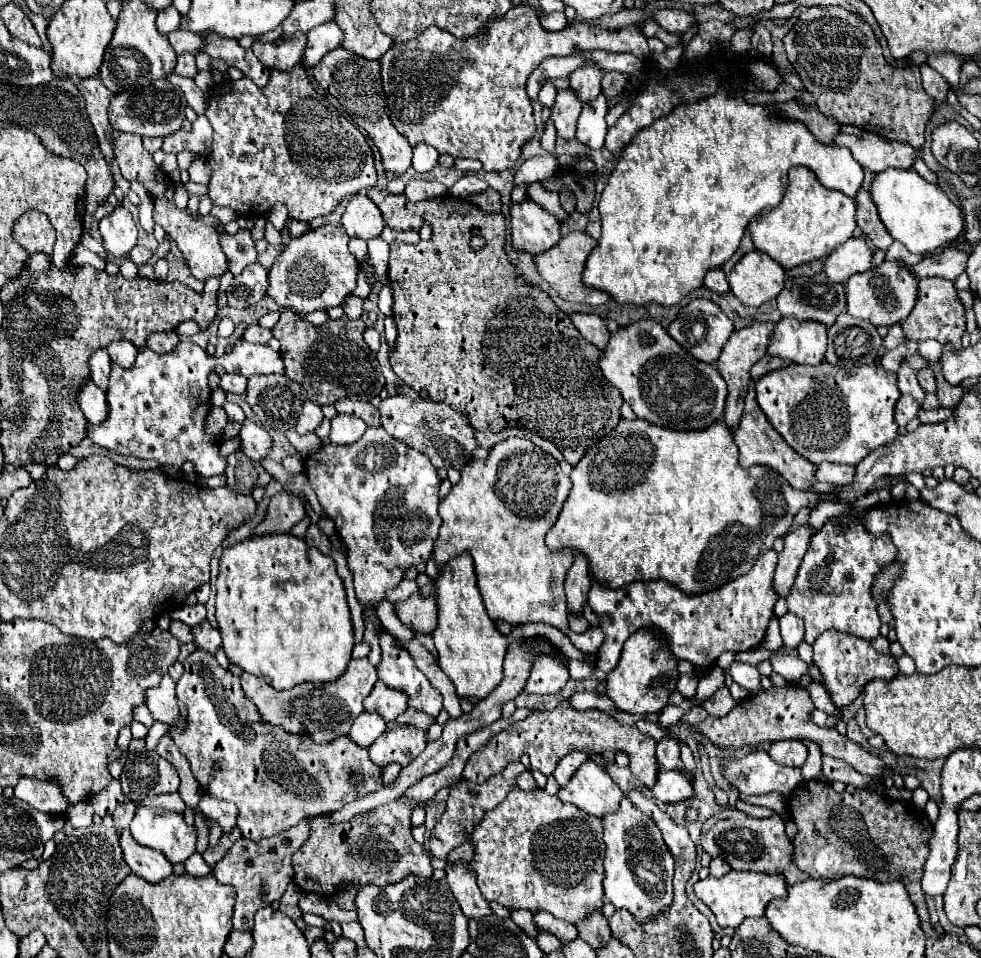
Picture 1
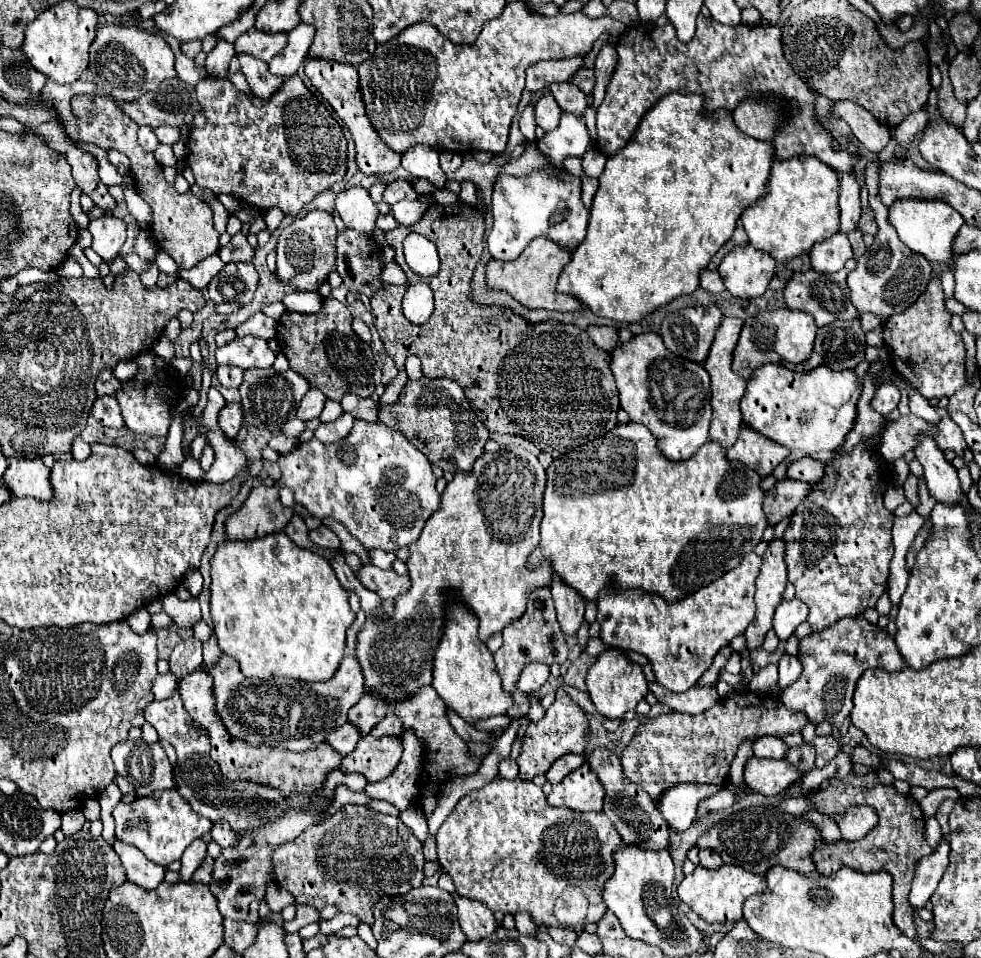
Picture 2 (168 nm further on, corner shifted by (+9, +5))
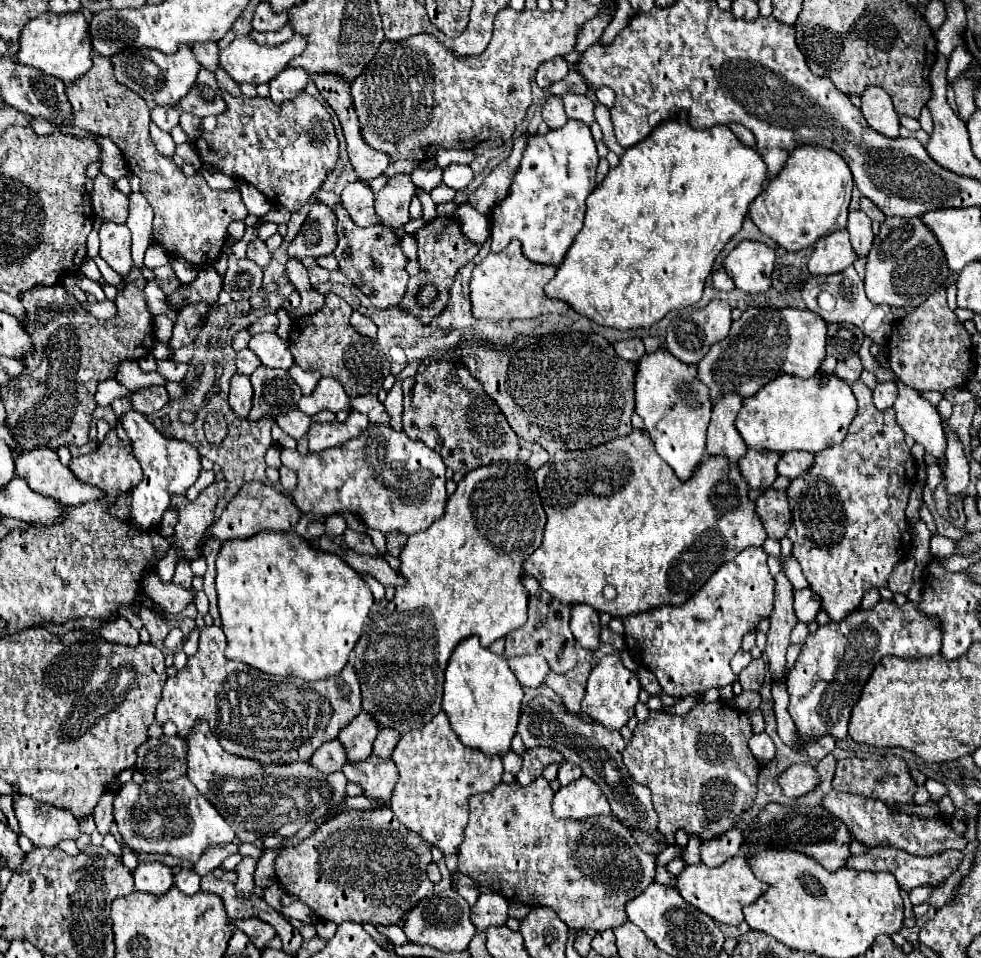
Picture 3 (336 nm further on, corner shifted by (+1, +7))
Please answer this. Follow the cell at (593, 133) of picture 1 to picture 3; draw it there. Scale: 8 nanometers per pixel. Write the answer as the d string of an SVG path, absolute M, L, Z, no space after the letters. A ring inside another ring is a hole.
M568 120L566 126L550 130L546 136L528 136L518 176L514 176L508 196L490 212L492 252L502 252L512 238L518 238L528 260L558 266L582 228L586 198L596 188L596 166L596 142L590 126L580 120Z

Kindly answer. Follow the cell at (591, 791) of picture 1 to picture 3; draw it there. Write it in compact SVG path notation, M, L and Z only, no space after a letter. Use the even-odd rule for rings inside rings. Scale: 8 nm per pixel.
M582 776L568 786L562 786L554 796L554 816L568 820L584 820L590 816L606 816L610 814L610 804L590 778Z

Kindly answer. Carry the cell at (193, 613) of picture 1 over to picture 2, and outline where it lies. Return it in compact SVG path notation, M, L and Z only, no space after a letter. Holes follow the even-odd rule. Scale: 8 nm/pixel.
M190 570L190 574L184 578L182 584L192 594L192 598L198 598L198 594L202 592L202 574L198 570Z

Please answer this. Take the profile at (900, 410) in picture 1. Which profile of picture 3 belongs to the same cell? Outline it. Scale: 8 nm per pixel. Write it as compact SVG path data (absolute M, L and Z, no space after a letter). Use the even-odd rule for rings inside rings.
M884 382L884 384L876 384L876 388L872 390L872 398L874 398L874 406L880 408L880 410L886 410L886 408L892 408L896 396L898 396L898 390L896 390L896 384L894 382Z

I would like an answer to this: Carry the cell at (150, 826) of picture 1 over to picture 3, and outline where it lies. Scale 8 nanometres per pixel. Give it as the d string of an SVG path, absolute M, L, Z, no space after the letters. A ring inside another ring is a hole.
M186 776L158 784L122 784L122 788L114 794L114 820L130 848L138 852L170 854L190 862L198 862L206 848L230 844L236 838L234 828Z

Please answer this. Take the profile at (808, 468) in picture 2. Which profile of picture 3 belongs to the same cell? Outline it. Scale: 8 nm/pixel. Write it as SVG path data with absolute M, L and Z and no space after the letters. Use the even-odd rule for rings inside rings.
M784 452L776 464L776 470L780 476L786 476L786 478L794 478L794 476L800 476L802 470L810 468L814 460L814 454L810 452Z

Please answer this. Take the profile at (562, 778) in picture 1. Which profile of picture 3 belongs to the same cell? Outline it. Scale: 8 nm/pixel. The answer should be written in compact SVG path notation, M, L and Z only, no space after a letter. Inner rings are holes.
M564 762L560 766L560 770L558 770L558 780L560 780L562 786L570 784L572 780L578 780L580 776L582 776L582 770L576 764L572 764L572 762Z

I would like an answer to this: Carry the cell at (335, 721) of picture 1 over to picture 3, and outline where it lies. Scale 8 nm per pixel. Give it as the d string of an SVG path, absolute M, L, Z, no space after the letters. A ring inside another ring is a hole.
M204 626L204 628L200 630L198 652L188 658L184 670L180 670L174 678L168 678L168 682L164 684L162 700L160 700L158 712L156 712L156 722L158 722L158 724L164 724L166 720L172 720L172 722L178 726L178 736L180 736L180 738L188 738L190 732L192 732L192 728L194 728L194 724L196 724L198 720L206 720L206 722L210 724L212 734L218 738L218 742L222 744L222 748L224 748L226 752L236 754L236 756L242 756L242 758L252 758L252 760L258 760L258 762L270 766L270 764L274 764L274 762L276 762L276 764L278 764L278 762L284 762L284 764L286 764L286 762L298 762L298 760L300 760L300 762L306 762L306 760L310 760L310 756L312 756L324 742L334 740L334 738L338 736L338 732L340 732L344 726L348 726L348 724L362 712L362 706L360 706L360 702L362 702L362 700L360 700L360 684L358 684L358 678L356 678L356 672L354 672L354 666L352 666L352 664L346 664L340 674L336 674L336 676L332 676L332 678L328 678L328 680L320 680L320 682L306 682L306 680L302 680L302 678L284 678L284 680L278 680L276 676L268 676L268 674L264 674L264 672L260 672L260 670L254 670L254 668L250 668L250 666L244 664L244 662L228 660L228 658L224 656L224 652L226 652L226 636L224 636L222 628L220 628L220 626Z

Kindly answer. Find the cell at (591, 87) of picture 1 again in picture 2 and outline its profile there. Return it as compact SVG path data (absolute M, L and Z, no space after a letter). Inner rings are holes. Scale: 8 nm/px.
M556 82L554 86L550 86L550 90L554 92L554 98L558 100L560 108L564 112L572 112L582 116L586 110L586 94L582 90L578 90L576 84L572 82Z

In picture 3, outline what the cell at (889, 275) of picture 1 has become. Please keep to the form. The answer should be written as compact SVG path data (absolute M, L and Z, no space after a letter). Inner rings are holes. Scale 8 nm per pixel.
M888 218L884 224L880 224L880 232L874 238L868 254L864 278L866 296L874 304L916 308L946 282L948 274L950 270L942 246L922 218Z

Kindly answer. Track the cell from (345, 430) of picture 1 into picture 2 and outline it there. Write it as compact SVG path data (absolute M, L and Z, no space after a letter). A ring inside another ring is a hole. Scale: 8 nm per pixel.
M344 412L338 420L328 422L328 424L320 424L318 430L314 432L314 438L318 438L322 444L332 444L332 442L346 438L350 434L352 426L354 426L354 416Z

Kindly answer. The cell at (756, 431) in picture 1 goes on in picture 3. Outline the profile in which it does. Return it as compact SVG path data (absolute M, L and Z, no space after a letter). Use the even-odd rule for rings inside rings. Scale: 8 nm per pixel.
M750 452L738 462L740 474L744 476L746 484L750 490L756 488L770 488L772 482L776 480L776 472L774 472L774 464L778 462L778 454L774 452Z

